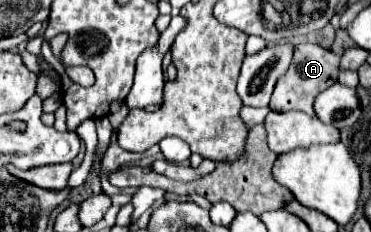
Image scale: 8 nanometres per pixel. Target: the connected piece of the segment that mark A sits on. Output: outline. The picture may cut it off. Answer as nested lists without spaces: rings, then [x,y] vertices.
[[[313,42],[297,44],[295,52],[293,52],[291,66],[287,68],[287,72],[275,84],[275,90],[273,90],[273,96],[271,96],[271,104],[269,104],[271,110],[277,110],[277,112],[301,110],[305,114],[315,114],[313,112],[315,94],[319,94],[321,90],[325,90],[327,86],[337,82],[339,62],[341,62],[341,56],[333,54],[331,50],[327,50],[327,48],[319,46],[319,44],[313,44]]]

